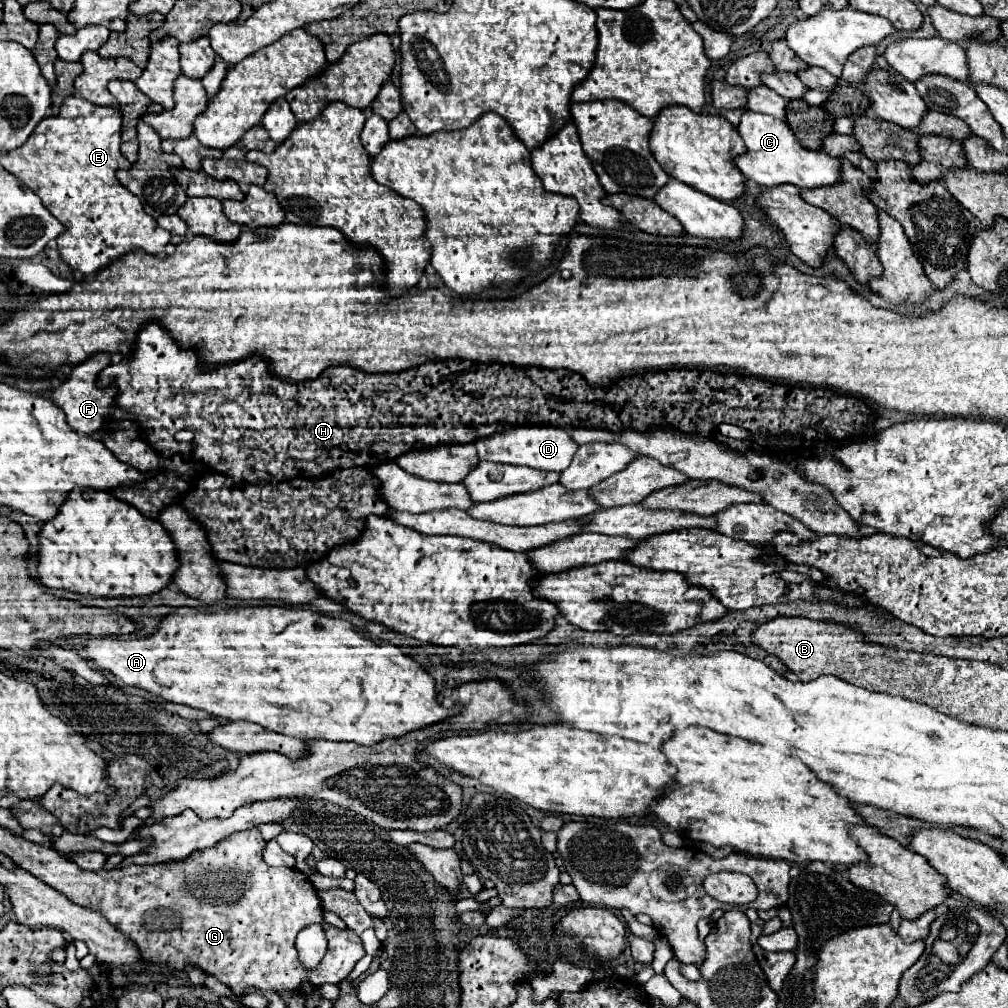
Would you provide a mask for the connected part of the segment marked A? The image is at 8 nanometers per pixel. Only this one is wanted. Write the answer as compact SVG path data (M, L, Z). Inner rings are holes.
M254 606L204 612L178 608L176 614L160 622L158 632L150 638L92 638L86 640L86 648L80 654L94 668L112 672L128 686L148 690L176 704L206 710L216 718L254 722L304 742L332 740L374 746L386 738L402 738L408 732L438 724L460 710L460 706L452 710L440 706L434 678L416 660L404 656L398 646L368 640L350 622L312 610Z

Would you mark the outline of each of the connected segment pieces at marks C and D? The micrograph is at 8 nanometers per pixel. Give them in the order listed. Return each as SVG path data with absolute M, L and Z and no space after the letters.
M744 110L738 134L744 140L748 152L740 158L736 158L738 170L748 178L754 180L758 186L780 186L780 184L794 184L798 188L822 188L822 186L834 186L842 182L842 160L826 154L824 150L812 152L798 144L796 136L788 128L786 122L768 116Z
M518 426L514 430L506 430L502 434L494 434L490 438L474 442L480 460L488 462L500 462L500 464L516 464L516 466L528 466L536 470L552 470L562 472L570 466L574 452L578 450L578 444L570 438L566 430L552 428L552 426Z

